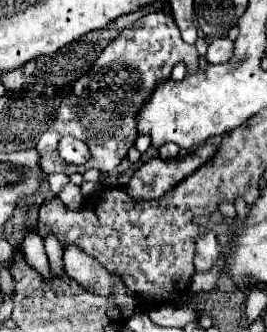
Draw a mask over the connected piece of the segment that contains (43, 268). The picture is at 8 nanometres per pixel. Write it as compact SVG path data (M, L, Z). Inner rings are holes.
M27 232L27 236L23 238L23 248L19 248L21 252L23 252L23 256L25 256L25 260L33 266L33 268L37 268L41 274L49 274L49 270L47 270L47 254L45 254L45 248L43 248L43 238L39 238L39 236L35 236L33 232Z

